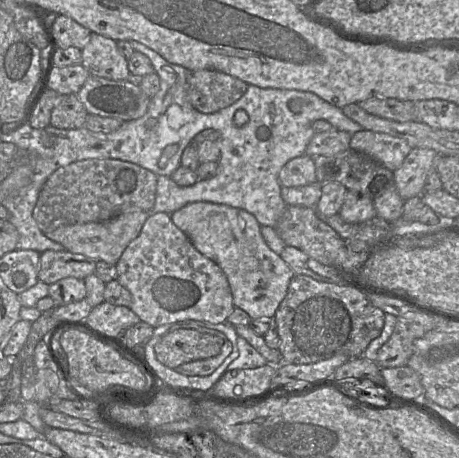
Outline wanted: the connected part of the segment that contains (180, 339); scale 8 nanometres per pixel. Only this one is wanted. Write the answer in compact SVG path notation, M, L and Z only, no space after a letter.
M177 329L164 334L155 344L155 355L163 365L174 369L184 363L217 355L223 340L194 329Z

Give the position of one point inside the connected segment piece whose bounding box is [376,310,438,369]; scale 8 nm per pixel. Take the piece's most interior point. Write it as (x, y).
(396, 352)

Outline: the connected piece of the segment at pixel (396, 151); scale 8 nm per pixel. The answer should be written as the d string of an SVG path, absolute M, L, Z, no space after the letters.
M361 130L352 134L349 147L396 171L411 151L407 141L385 133Z

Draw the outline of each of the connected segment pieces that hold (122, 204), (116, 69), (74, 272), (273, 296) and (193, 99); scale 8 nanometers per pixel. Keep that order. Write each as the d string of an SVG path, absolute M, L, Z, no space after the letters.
M86 159L70 163L55 170L44 183L35 207L33 217L39 229L48 233L60 226L101 222L123 213L151 212L156 197L157 175L137 164L118 159Z
M91 33L89 42L81 49L82 65L95 75L110 80L128 80L128 62L117 48L115 40Z
M46 250L40 255L38 279L51 285L60 279L75 277L84 280L95 273L96 261L67 250Z
M193 202L170 216L173 224L189 238L193 246L222 269L235 307L245 311L252 320L274 319L295 273L267 245L261 234L261 225L253 214L225 204Z
M190 71L187 77L187 99L197 111L210 114L236 102L247 87L244 81L220 71Z

